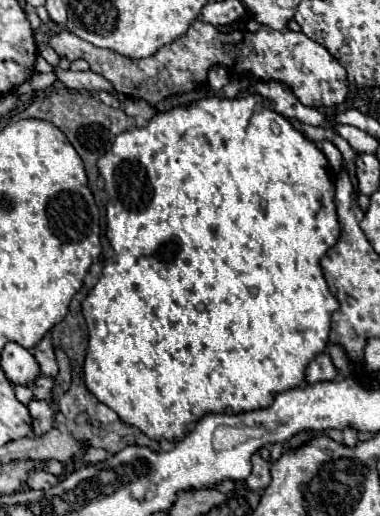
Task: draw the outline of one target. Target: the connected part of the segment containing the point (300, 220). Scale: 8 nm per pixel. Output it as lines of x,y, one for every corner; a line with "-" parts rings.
242,95
236,99
204,97
188,107
156,113
142,129
120,133
114,139
112,149
98,159
98,169
104,177
104,191
110,203
106,235
114,255
108,259
98,283
82,303
82,315
88,325
84,381
88,391
100,403
114,409
124,423
136,425
152,441
180,441
180,437
208,413
236,415
268,407
278,393
298,387
300,381
304,381
306,365
326,351
330,317
338,309
338,301
326,287
320,259
340,235
334,207
334,173
328,167
324,153
296,131
288,119
268,107
270,103
258,95

